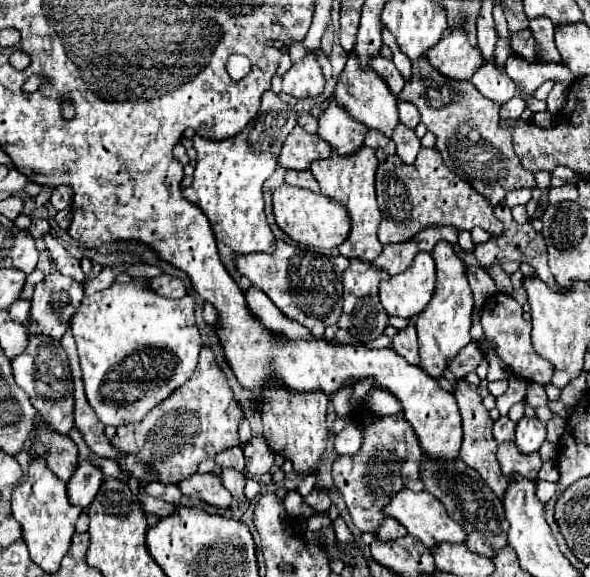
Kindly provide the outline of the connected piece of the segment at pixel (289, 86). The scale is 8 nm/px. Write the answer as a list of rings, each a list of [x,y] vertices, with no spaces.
[[[308,51],[304,59],[300,59],[292,69],[282,77],[282,91],[296,97],[318,97],[324,91],[322,69],[316,61],[316,53]]]

